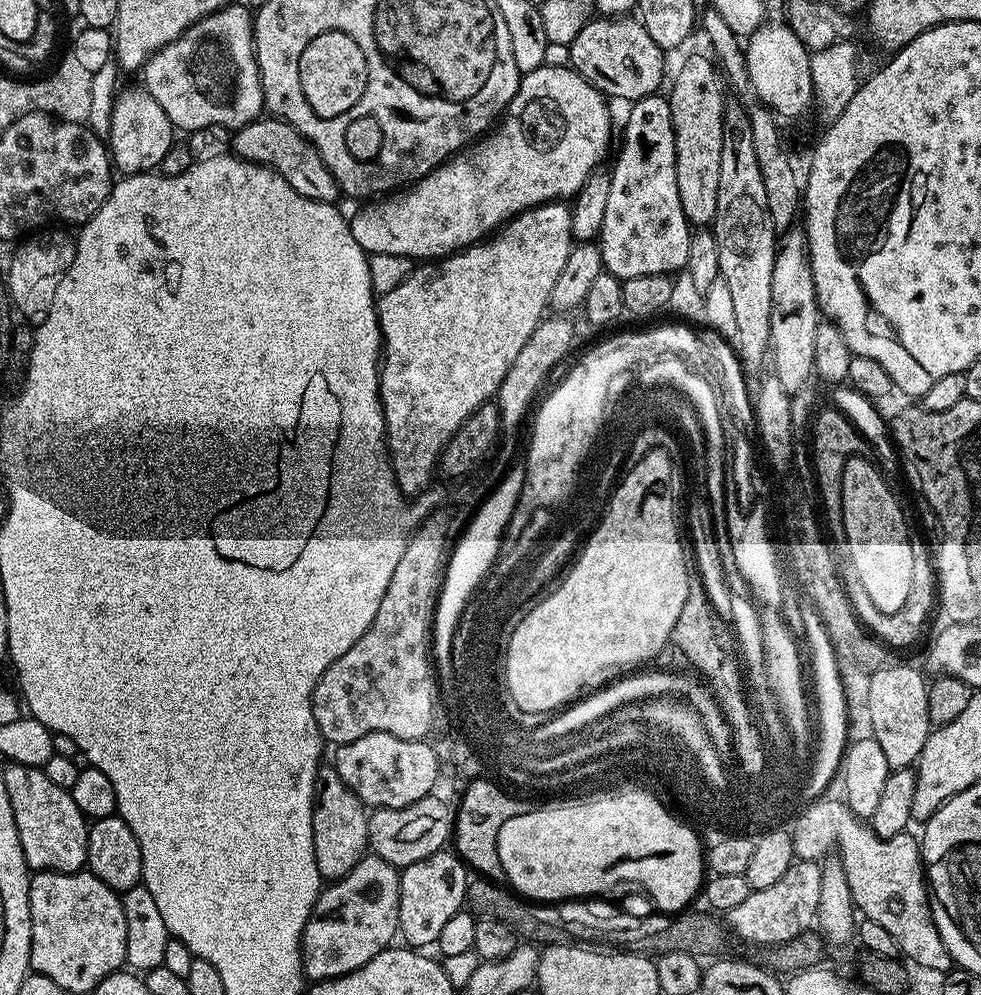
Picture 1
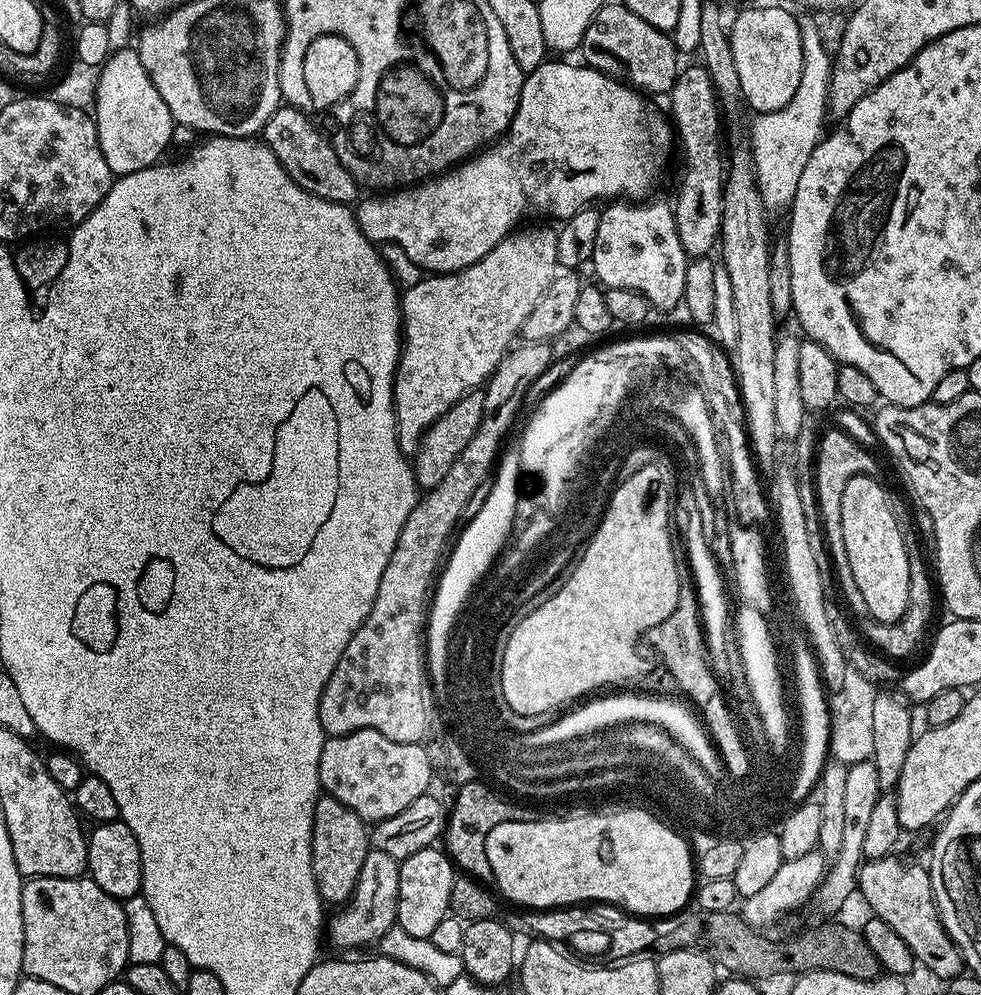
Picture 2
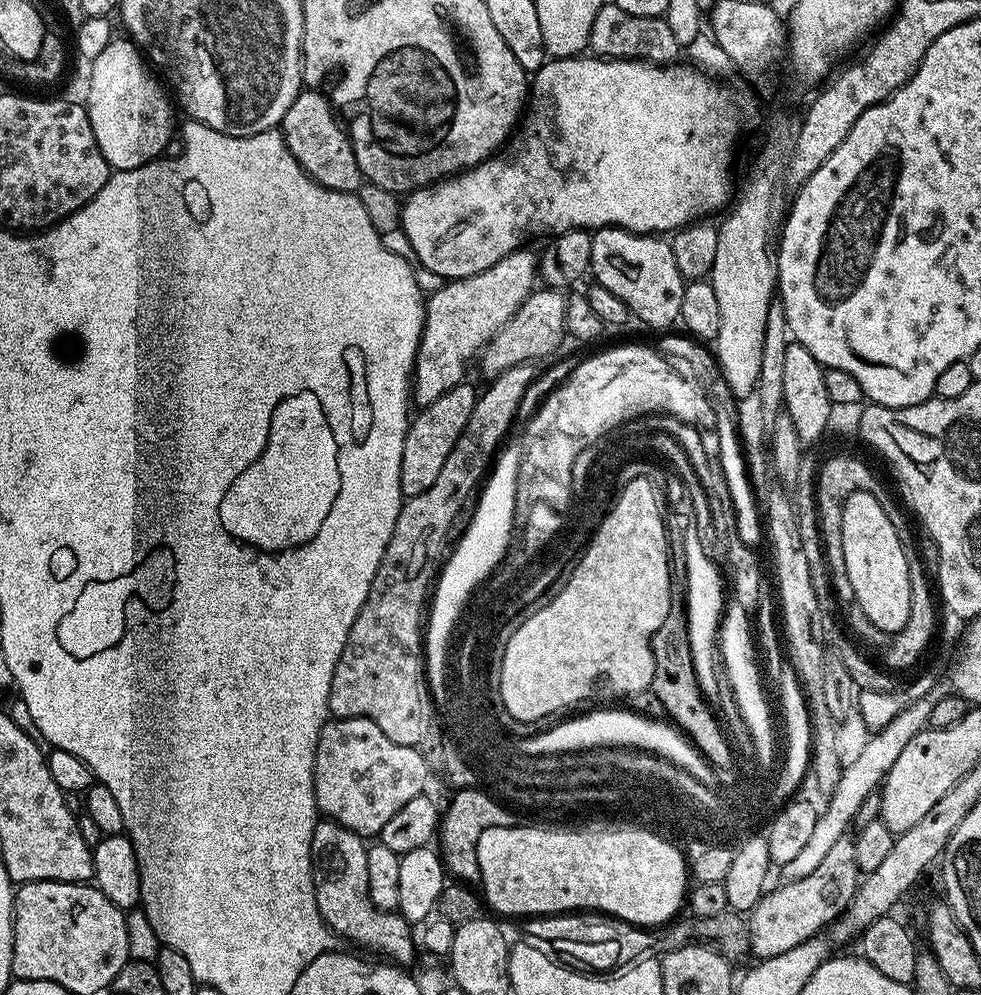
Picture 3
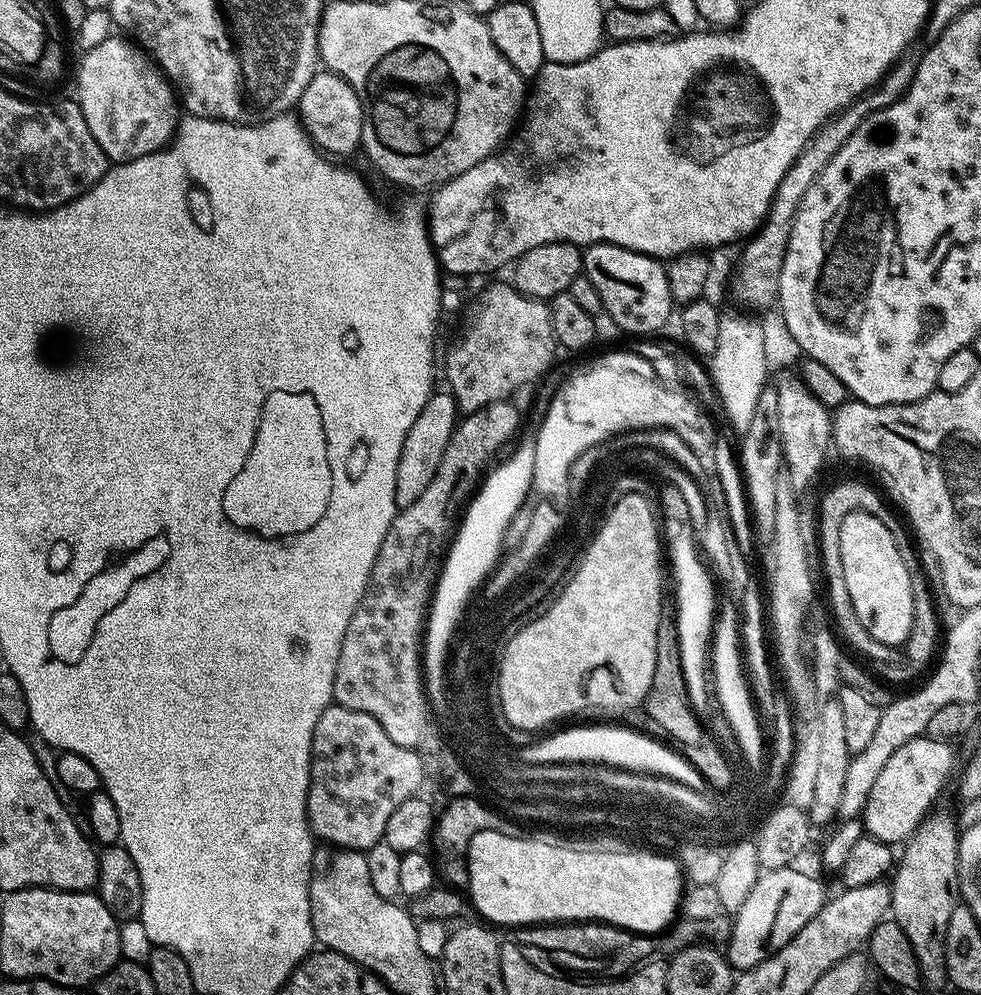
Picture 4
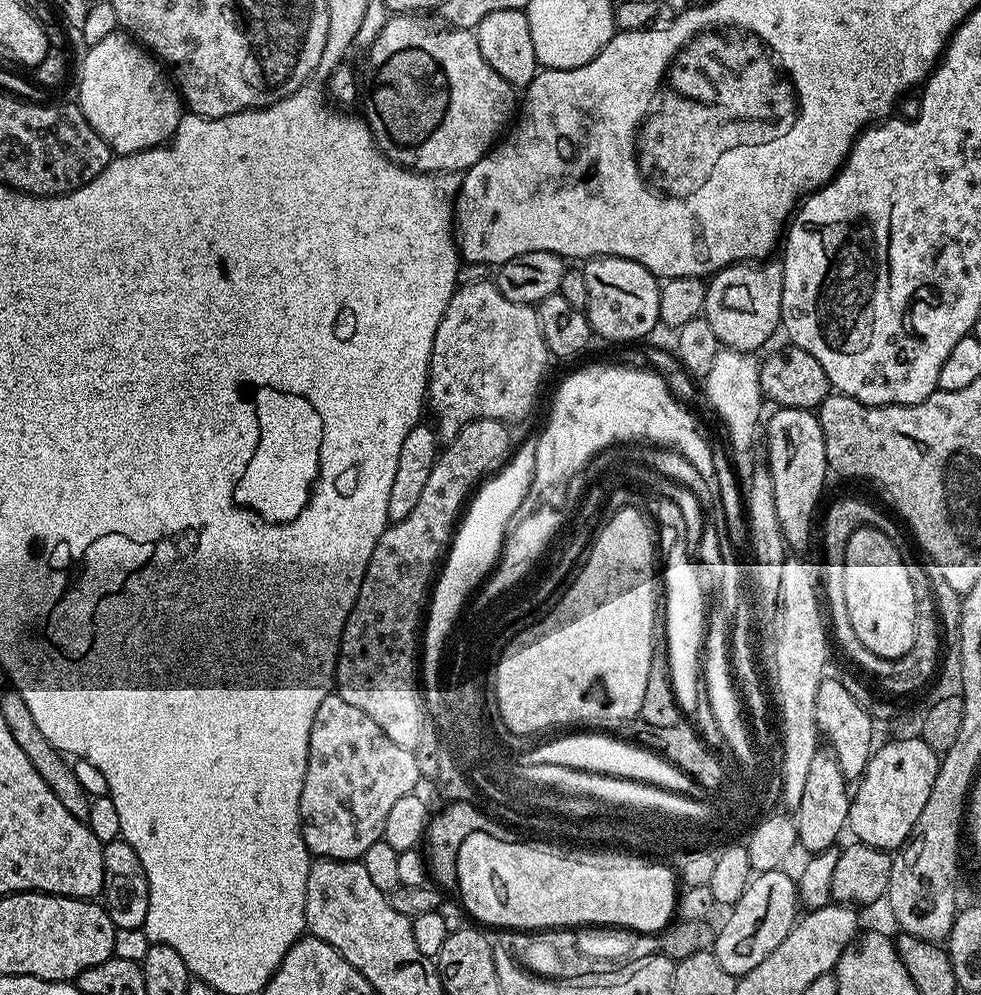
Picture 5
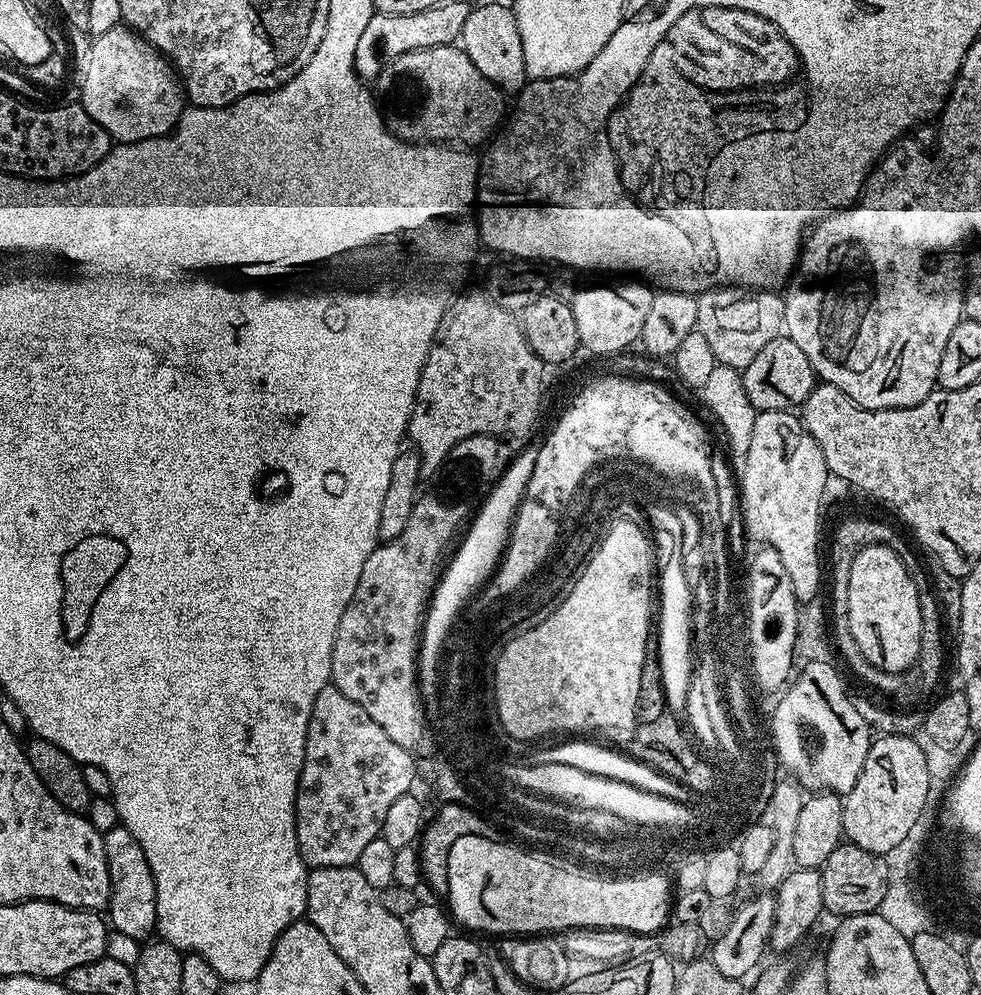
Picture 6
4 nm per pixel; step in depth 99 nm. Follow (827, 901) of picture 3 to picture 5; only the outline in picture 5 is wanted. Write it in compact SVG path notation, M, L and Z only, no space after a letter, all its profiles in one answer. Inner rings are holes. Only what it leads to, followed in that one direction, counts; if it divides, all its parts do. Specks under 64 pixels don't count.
M785 869L757 873L742 898L731 907L728 920L717 929L713 952L722 970L731 976L739 978L754 970L795 924L800 908L799 896L793 875L786 873Z

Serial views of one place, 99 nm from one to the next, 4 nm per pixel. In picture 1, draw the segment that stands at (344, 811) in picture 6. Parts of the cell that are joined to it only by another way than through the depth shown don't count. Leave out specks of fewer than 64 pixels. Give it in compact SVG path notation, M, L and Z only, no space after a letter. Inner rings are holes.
M371 732L362 738L354 738L354 742L346 742L335 749L336 760L334 766L338 770L338 776L350 790L369 809L373 808L401 808L418 802L424 796L429 795L434 778L440 775L438 758L434 756L427 739L407 740L398 738L394 734L385 732Z

